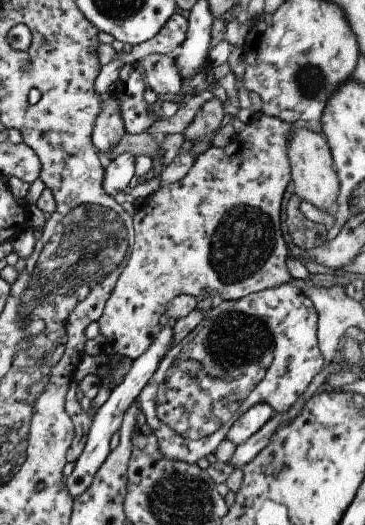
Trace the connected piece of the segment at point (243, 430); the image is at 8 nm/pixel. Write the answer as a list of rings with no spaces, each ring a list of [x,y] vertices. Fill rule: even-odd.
[[[262,402],[262,404],[251,406],[244,414],[234,420],[228,428],[225,438],[238,446],[238,444],[250,438],[261,426],[264,426],[272,418],[272,415],[273,410],[270,408],[270,404]]]

